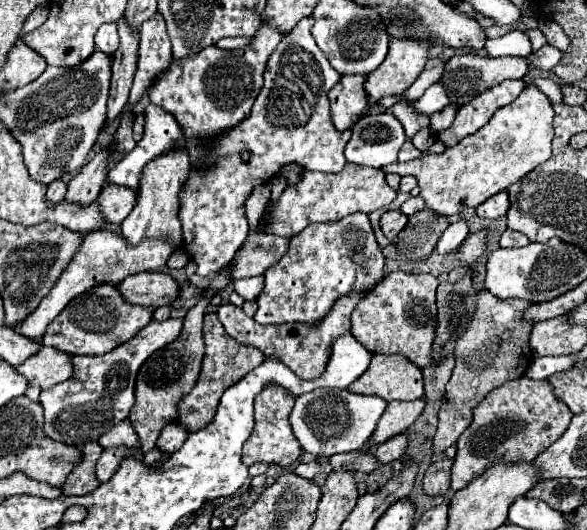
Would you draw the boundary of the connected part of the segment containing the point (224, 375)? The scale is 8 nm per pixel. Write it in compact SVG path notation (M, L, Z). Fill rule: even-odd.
M215 313L205 315L203 339L205 339L205 357L203 357L199 381L193 387L193 391L181 401L179 423L189 433L195 433L201 427L207 427L213 421L213 415L217 413L217 403L219 403L221 395L225 393L225 389L231 387L233 383L237 383L243 375L247 375L251 369L255 369L265 359L265 355L259 349L249 347L249 345L239 345L233 337L229 337Z

